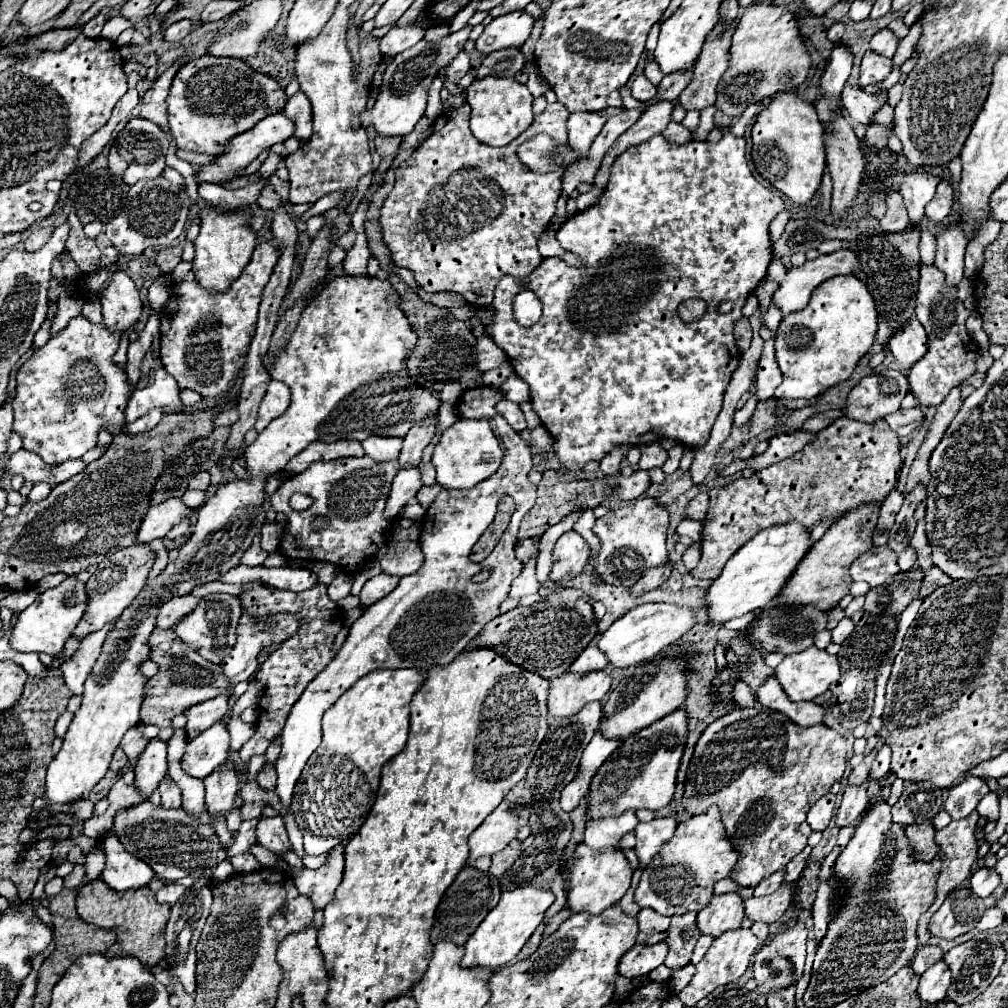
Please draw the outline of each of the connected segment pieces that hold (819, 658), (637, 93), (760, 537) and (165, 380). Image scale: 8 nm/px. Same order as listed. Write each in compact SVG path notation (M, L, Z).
M810 646L798 654L786 656L776 666L776 678L790 700L814 700L840 678L838 658Z
M642 74L632 82L632 96L640 102L646 102L646 100L656 96L656 86Z
M800 522L770 526L764 532L758 532L728 560L720 578L716 578L706 592L710 622L720 626L730 618L738 618L758 608L764 608L780 594L780 590L786 586L796 566L810 548L810 530Z
M152 352L152 358L154 358L152 360L154 382L144 390L134 390L126 406L126 424L148 414L152 408L178 408L182 404L176 380L172 380L172 376L164 372L154 352Z

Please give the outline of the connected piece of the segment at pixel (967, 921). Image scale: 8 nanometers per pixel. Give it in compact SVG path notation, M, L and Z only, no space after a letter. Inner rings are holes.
M967 888L956 889L944 900L940 910L932 916L928 930L932 936L952 940L976 928L976 920L982 918L988 904Z

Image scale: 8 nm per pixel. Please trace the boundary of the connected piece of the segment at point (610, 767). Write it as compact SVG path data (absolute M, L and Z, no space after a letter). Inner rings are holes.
M674 710L672 714L656 720L634 736L628 736L624 744L598 768L592 778L588 800L590 818L618 816L624 810L660 810L666 806L676 788L676 774L684 754L688 738L688 712Z

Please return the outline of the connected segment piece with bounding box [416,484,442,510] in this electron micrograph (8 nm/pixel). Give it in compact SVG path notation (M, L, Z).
M432 484L432 486L422 486L420 488L420 492L418 492L418 502L422 504L422 508L424 510L428 510L428 506L434 502L434 498L440 494L440 490L442 490L442 486L440 484Z

